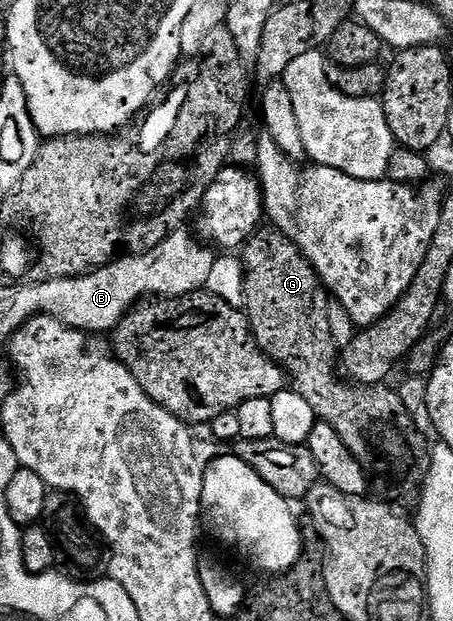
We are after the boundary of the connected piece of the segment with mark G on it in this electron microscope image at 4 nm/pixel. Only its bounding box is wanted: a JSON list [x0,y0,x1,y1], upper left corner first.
[243,232,431,504]

